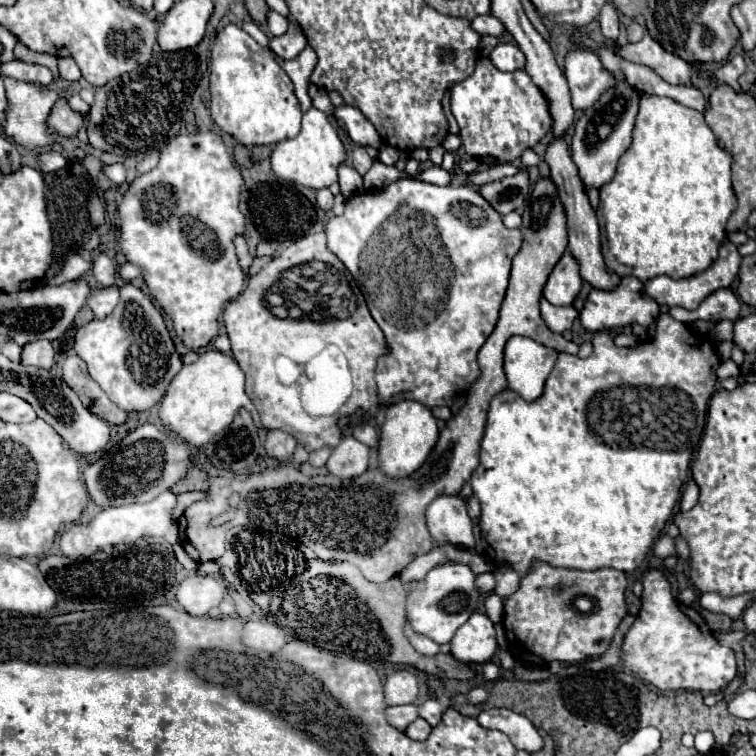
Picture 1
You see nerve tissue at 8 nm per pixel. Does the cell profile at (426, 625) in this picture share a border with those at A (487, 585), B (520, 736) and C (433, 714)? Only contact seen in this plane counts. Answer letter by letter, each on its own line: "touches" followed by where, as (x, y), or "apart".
A: touches (477, 588)
B: apart
C: apart

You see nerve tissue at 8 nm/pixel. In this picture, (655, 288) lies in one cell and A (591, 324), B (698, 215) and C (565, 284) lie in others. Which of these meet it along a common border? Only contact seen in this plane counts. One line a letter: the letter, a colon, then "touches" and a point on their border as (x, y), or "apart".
A: touches (649, 295)
B: touches (688, 276)
C: apart

